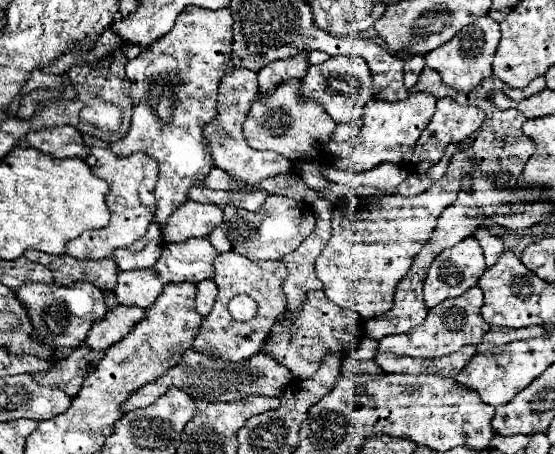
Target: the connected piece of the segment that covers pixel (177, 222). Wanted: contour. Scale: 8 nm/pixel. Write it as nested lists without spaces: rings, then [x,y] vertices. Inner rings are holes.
[[[187,200],[171,216],[161,230],[163,242],[181,242],[189,238],[203,238],[223,218],[223,210],[215,204],[199,204]]]

